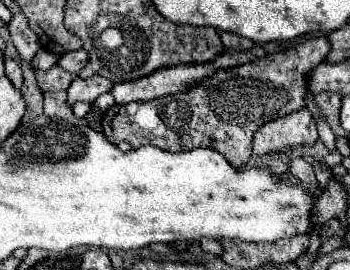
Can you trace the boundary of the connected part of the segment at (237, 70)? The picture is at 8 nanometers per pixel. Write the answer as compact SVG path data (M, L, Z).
M314 37L288 51L270 53L262 59L256 59L252 63L244 63L238 67L218 69L212 77L202 79L200 81L202 85L194 85L182 93L164 95L164 97L144 101L144 103L134 101L134 103L126 103L126 105L112 105L102 117L102 131L110 139L110 143L126 141L126 143L130 143L132 149L138 149L142 145L156 145L170 153L182 153L192 147L208 147L208 149L222 153L228 159L228 163L232 163L232 167L240 169L248 163L248 159L252 155L252 137L254 137L256 129L264 125L264 119L268 123L272 119L280 119L292 111L298 111L306 105L304 99L310 93L308 75L314 67L318 67L326 59L328 51L330 51L328 39Z

